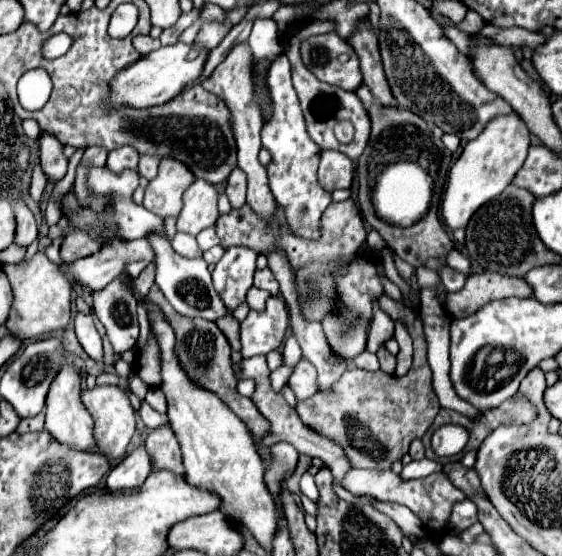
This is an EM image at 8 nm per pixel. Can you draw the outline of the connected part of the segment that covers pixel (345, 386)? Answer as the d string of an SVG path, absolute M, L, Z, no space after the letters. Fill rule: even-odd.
M386 293L380 295L380 307L392 319L404 321L408 333L414 339L416 351L408 375L396 377L384 371L372 373L362 369L348 369L344 377L336 383L336 387L332 387L330 393L314 393L310 399L296 401L296 411L308 427L314 427L322 435L344 445L344 451L354 467L368 467L368 469L390 469L394 461L398 461L404 453L408 453L408 445L414 439L414 429L416 437L422 437L440 409L434 389L430 403L432 377L426 361L426 339L422 331L422 319L410 309L406 309L402 303L388 297ZM398 439L400 439L400 453L398 453Z

